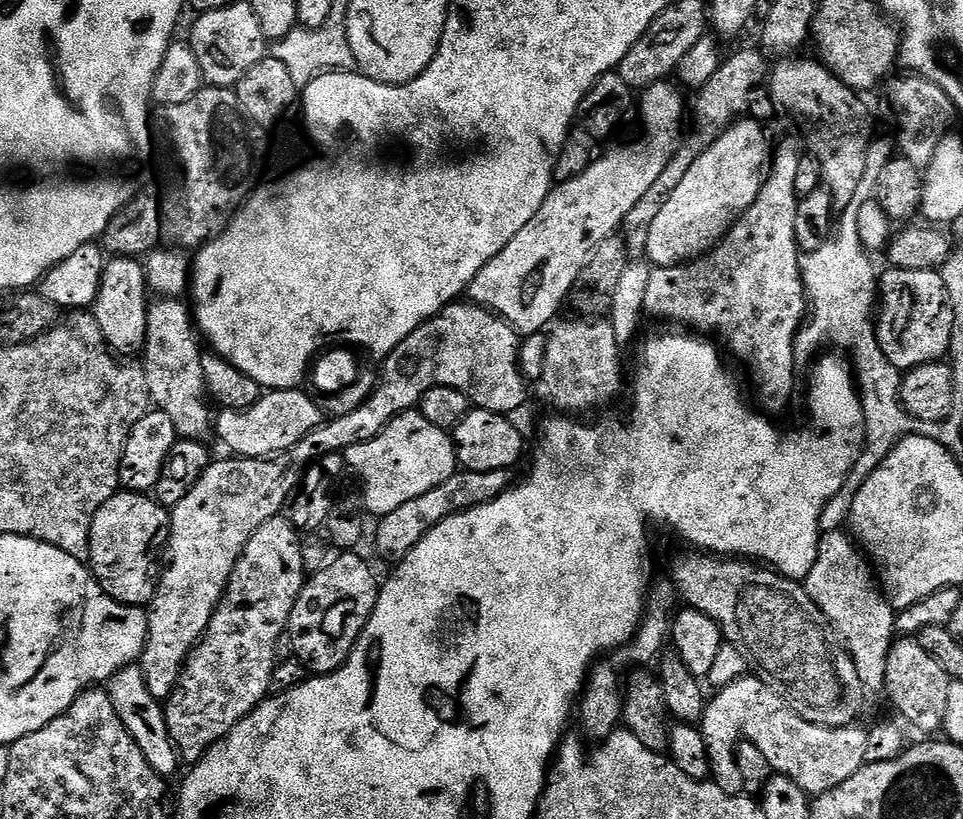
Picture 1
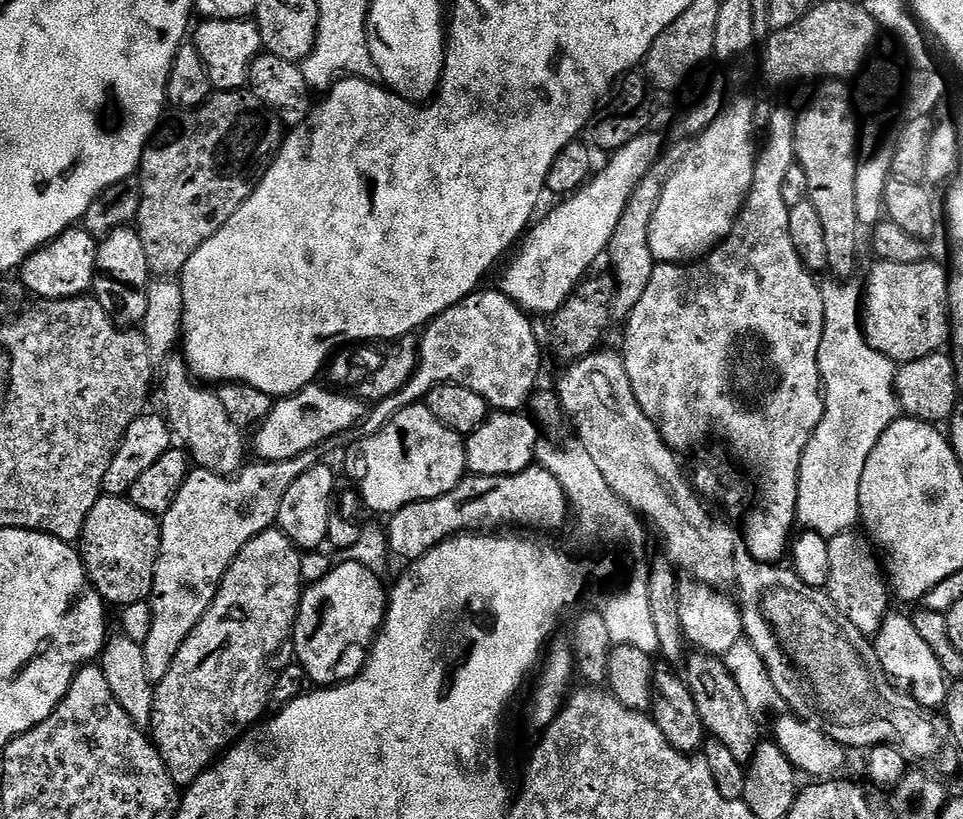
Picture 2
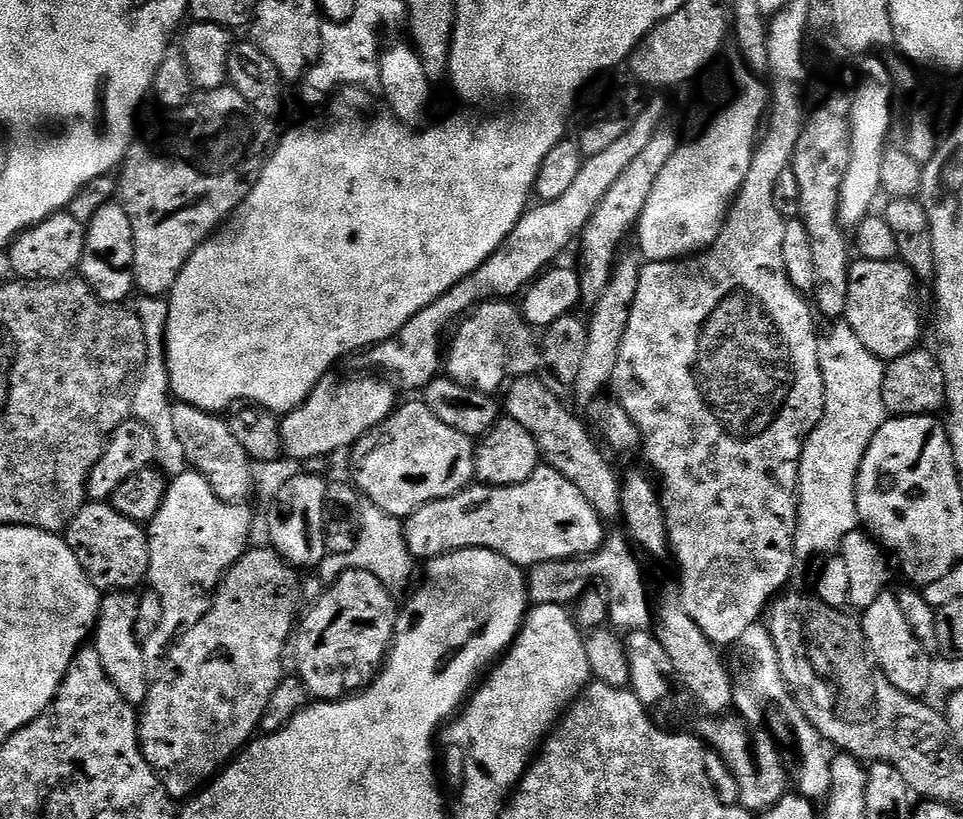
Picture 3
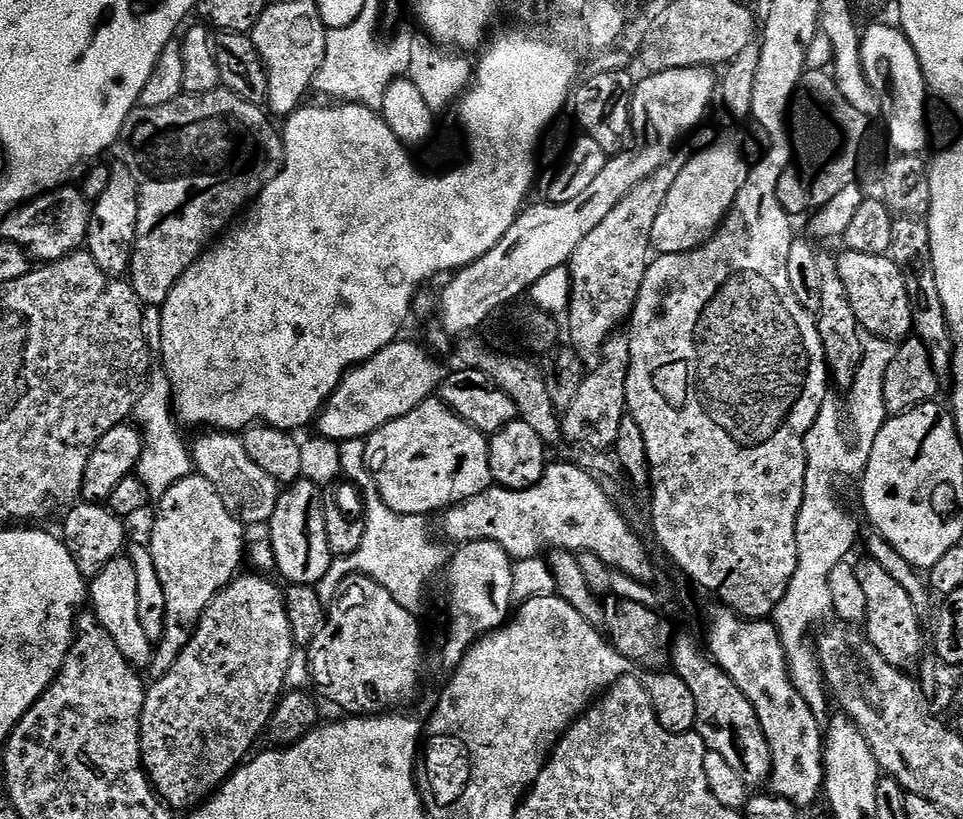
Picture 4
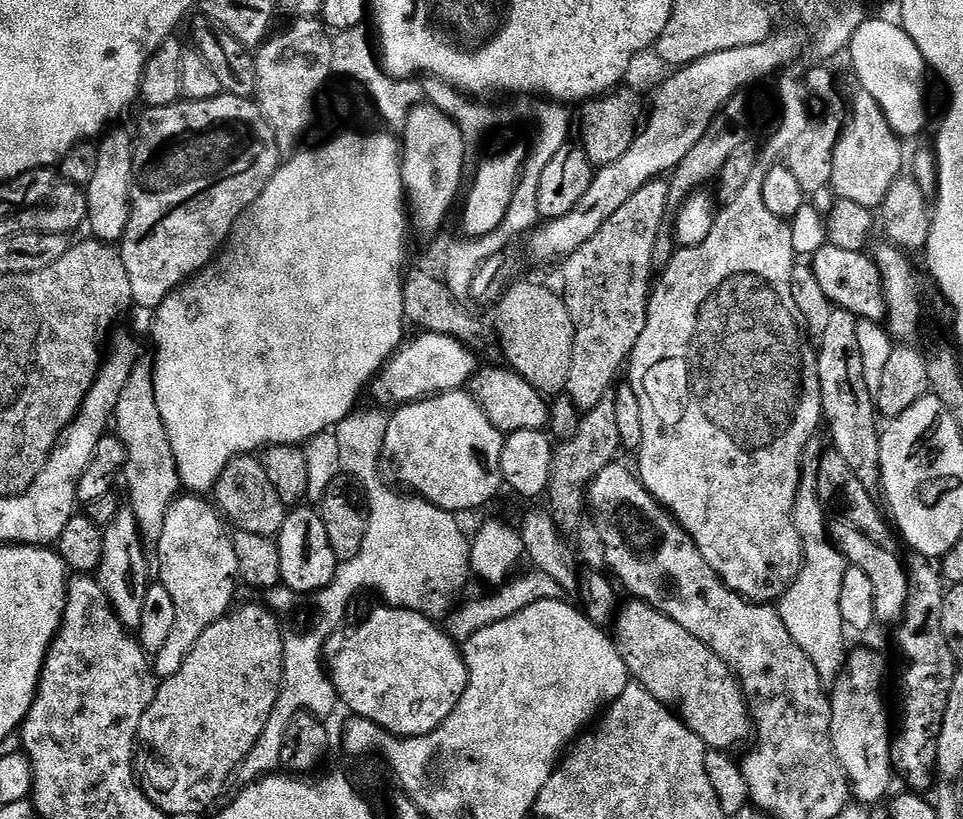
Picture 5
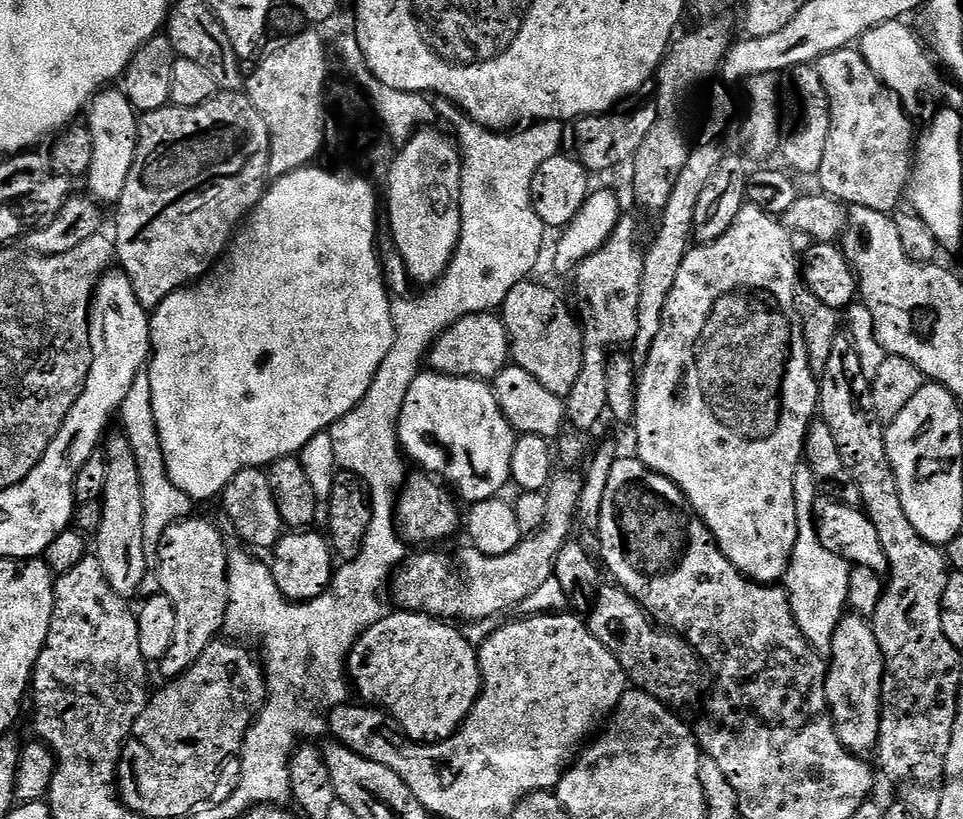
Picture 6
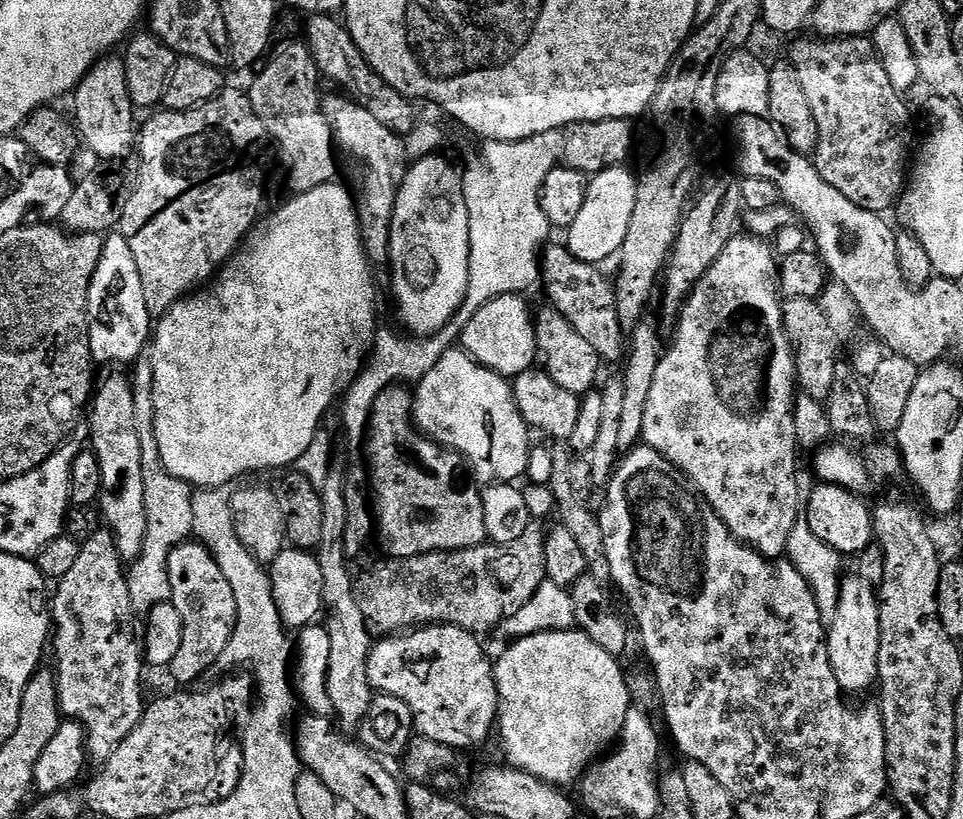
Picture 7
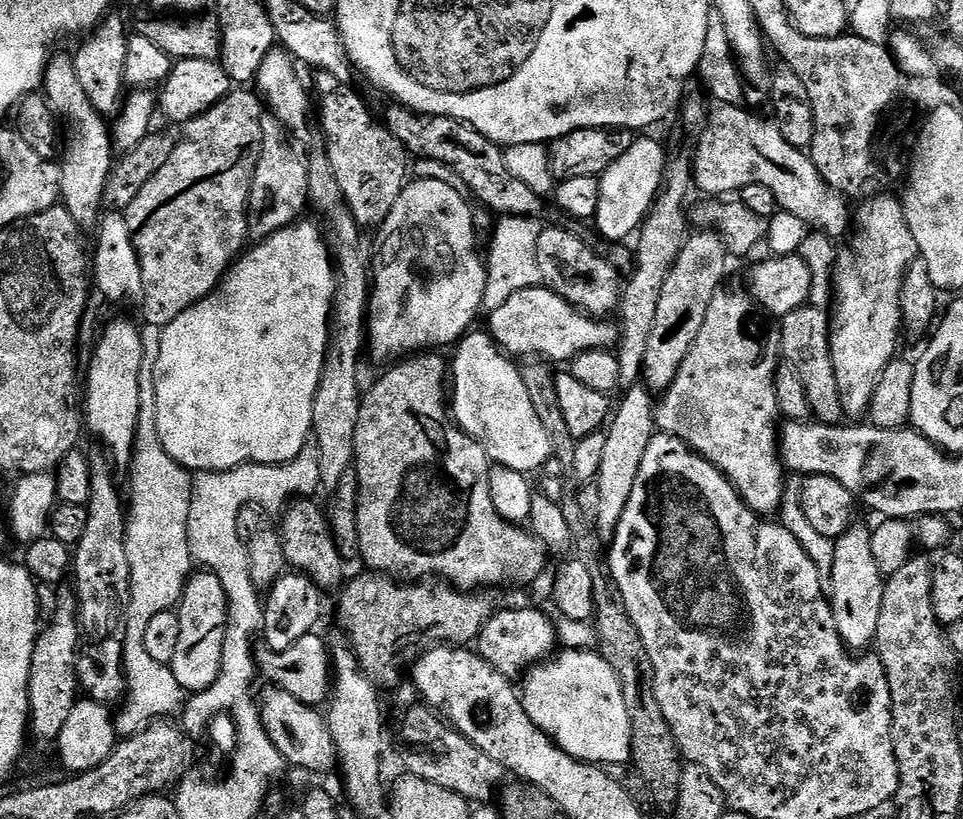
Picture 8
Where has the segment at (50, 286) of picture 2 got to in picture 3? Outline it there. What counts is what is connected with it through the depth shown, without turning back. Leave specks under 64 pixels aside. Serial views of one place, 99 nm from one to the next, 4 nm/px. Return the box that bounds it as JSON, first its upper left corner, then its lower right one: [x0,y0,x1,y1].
[12,210,88,282]

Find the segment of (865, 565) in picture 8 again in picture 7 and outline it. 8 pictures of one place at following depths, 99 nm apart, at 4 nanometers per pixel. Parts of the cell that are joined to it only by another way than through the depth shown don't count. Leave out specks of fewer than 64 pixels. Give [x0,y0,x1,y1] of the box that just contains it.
[826,574,881,693]

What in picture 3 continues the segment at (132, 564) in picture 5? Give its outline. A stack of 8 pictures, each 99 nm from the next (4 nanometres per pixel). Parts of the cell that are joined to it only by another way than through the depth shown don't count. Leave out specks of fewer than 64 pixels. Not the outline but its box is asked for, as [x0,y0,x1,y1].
[94,590,150,706]

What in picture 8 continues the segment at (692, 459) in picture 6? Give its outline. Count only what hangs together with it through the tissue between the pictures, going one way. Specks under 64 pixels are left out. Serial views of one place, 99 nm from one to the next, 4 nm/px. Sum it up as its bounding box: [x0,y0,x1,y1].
[656,290,786,518]

